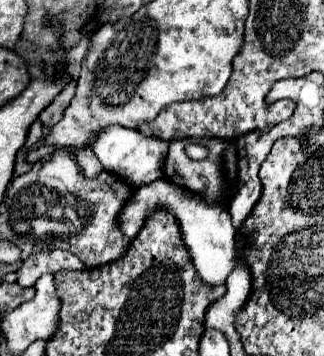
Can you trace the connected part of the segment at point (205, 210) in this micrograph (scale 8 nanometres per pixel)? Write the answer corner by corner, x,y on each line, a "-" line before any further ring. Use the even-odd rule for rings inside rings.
164,178
156,180
154,184
146,184
140,190
136,190
134,196
130,198
130,202
122,208
120,228
122,228
124,236
128,236
130,240
136,238
136,234
140,232
140,228
144,226
148,216
160,208
170,212
178,220
180,232
184,236
182,238
184,246
188,248
200,278
210,286
224,284
228,274
236,266
236,242
234,242
236,228
232,226
226,198
202,200
198,194
194,194
182,186
176,186
176,184
168,184
168,180
164,180

